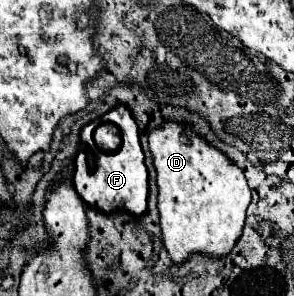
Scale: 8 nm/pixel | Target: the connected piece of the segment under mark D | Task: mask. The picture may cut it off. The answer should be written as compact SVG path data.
M168 120L148 134L158 184L158 212L164 246L180 264L192 252L224 256L242 234L250 188L244 172L190 124Z

